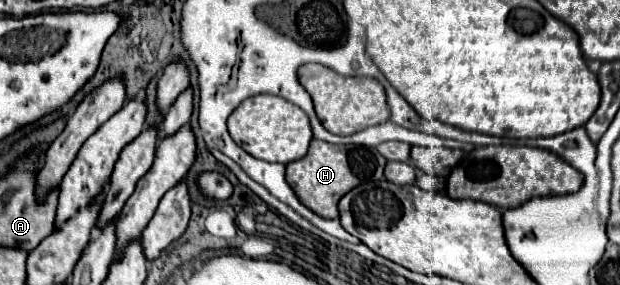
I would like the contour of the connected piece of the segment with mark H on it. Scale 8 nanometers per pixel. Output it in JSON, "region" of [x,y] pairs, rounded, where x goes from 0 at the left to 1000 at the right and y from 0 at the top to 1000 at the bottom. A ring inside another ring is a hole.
{"region":[[[505,488],[498,502],[498,530],[495,530],[495,544],[489,558],[479,558],[473,572],[463,572],[460,628],[463,628],[466,656],[476,670],[479,698],[492,726],[498,726],[505,747],[511,747],[515,761],[524,761],[524,768],[547,761],[547,740],[544,740],[547,698],[560,670],[566,670],[569,656],[579,649],[579,628],[563,593],[556,516],[534,509],[534,502],[511,495],[511,488]]]}

